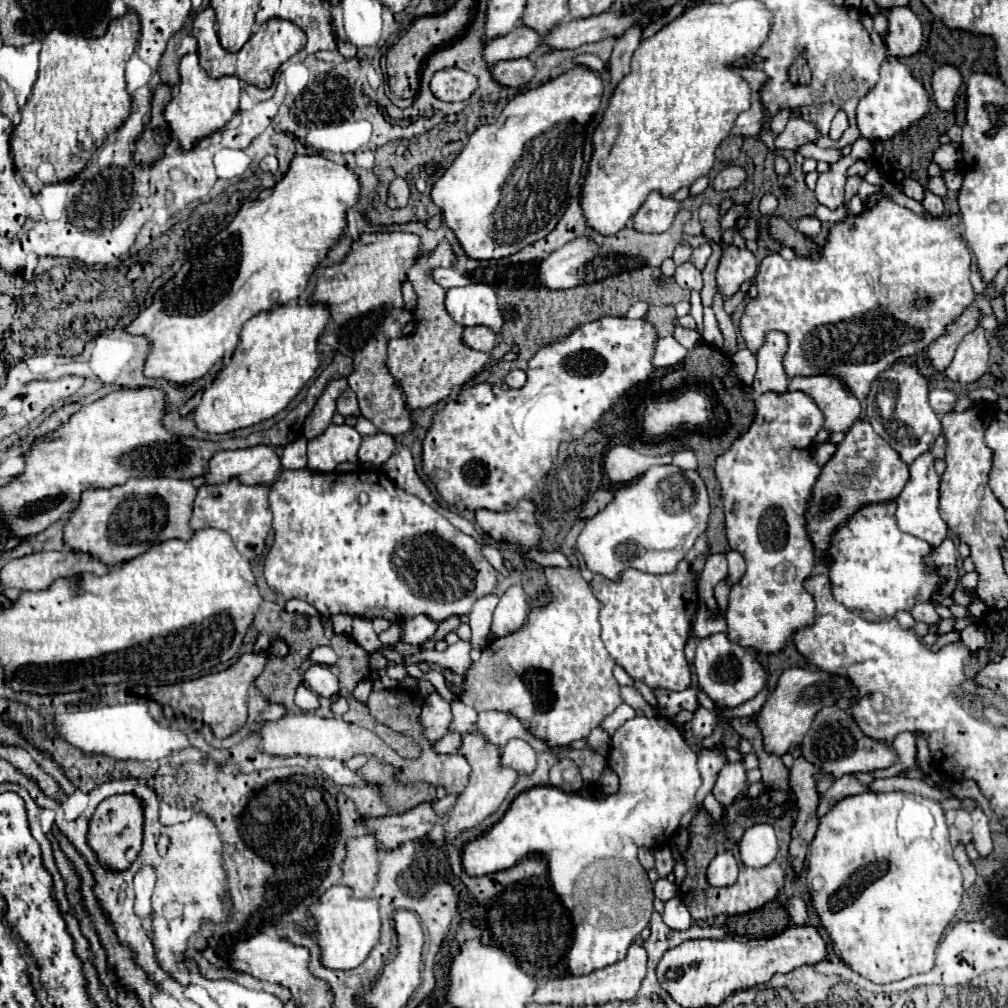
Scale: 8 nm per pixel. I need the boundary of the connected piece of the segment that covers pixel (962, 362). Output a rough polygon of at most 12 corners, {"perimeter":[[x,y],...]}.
{"perimeter":[[978,326],[960,342],[946,376],[970,384],[988,368],[988,342]]}

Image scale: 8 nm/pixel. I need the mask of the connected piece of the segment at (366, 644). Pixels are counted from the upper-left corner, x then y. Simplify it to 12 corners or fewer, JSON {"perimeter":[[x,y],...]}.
{"perimeter":[[368,618],[352,620],[352,638],[370,654],[382,642]]}

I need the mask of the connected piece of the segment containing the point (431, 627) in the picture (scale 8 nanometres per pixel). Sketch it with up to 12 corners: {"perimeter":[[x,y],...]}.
{"perimeter":[[426,616],[402,622],[400,642],[422,644],[436,632]]}

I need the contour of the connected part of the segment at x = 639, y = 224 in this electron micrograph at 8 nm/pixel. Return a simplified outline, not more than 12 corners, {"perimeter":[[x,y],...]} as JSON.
{"perimeter":[[652,192],[632,218],[636,232],[664,232],[680,204]]}

